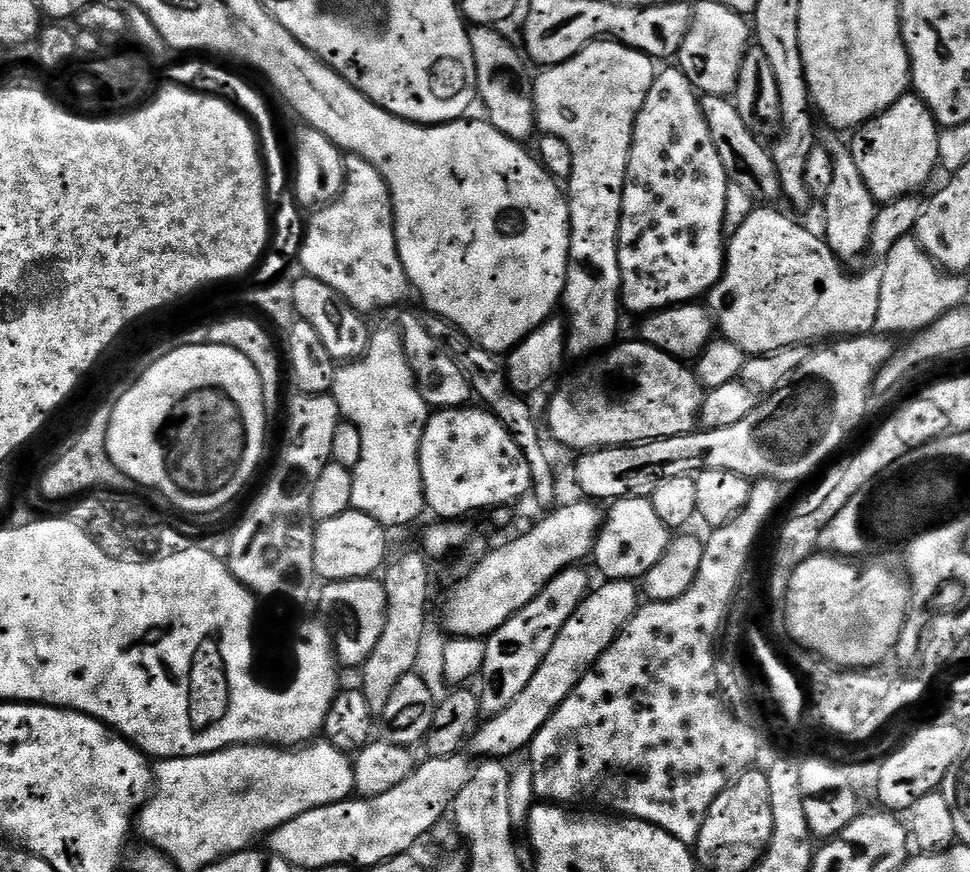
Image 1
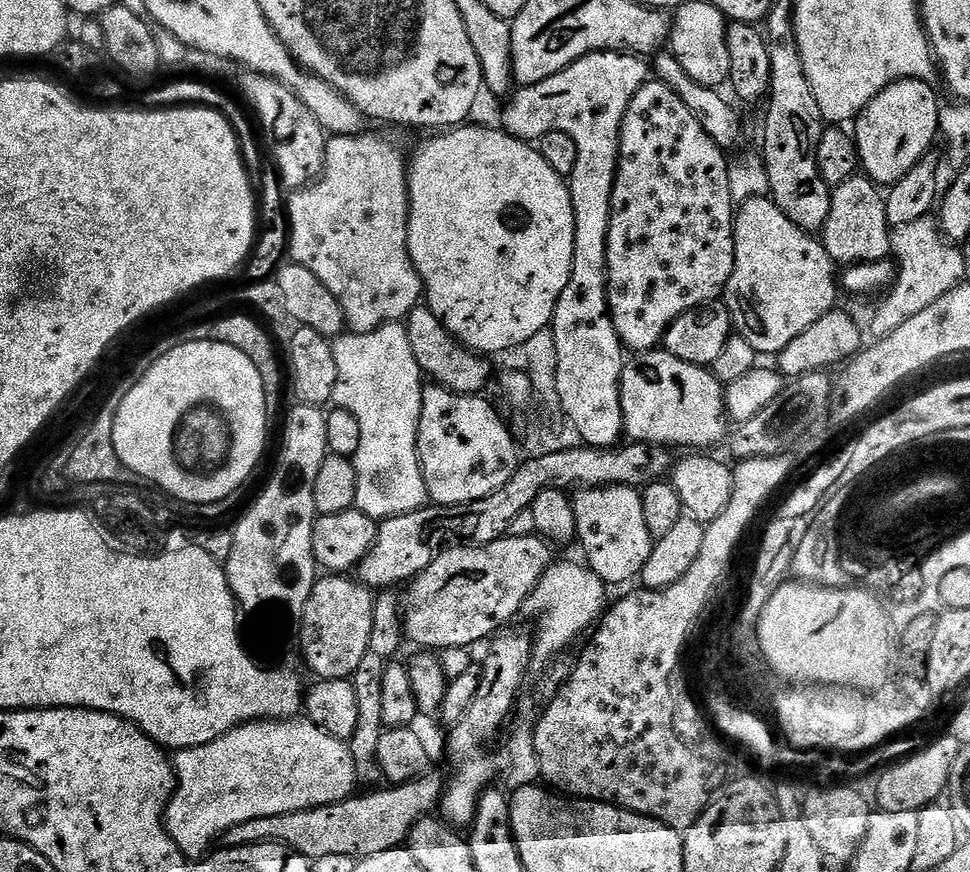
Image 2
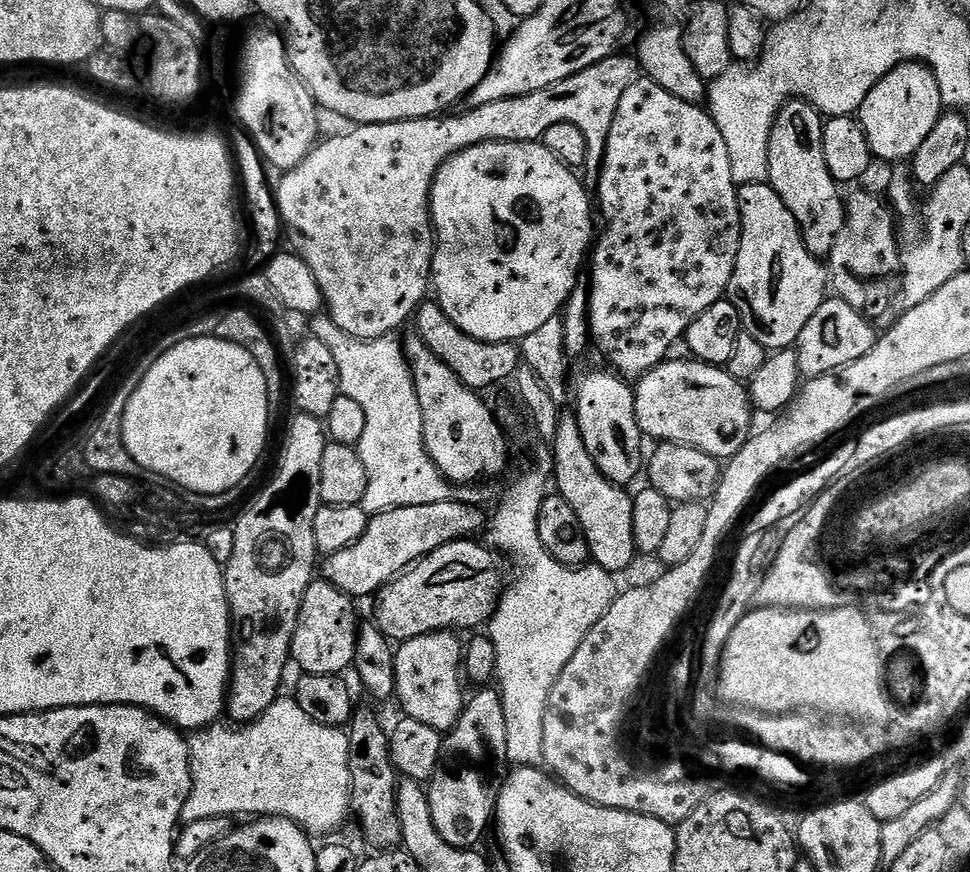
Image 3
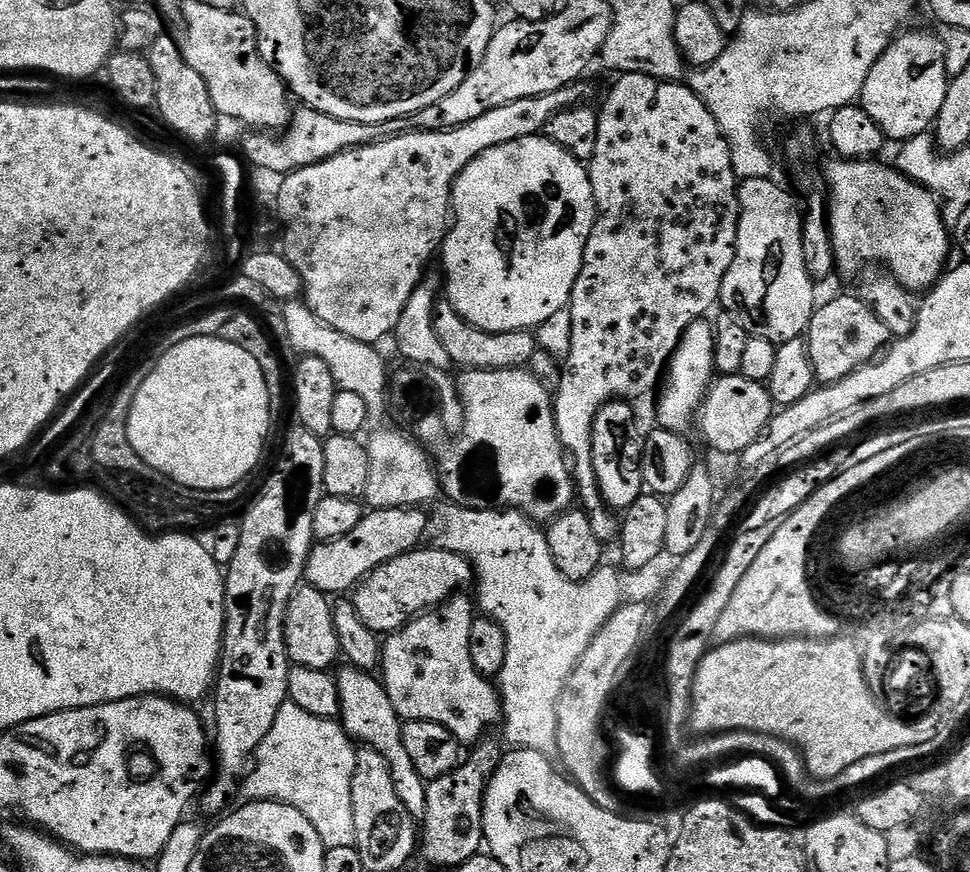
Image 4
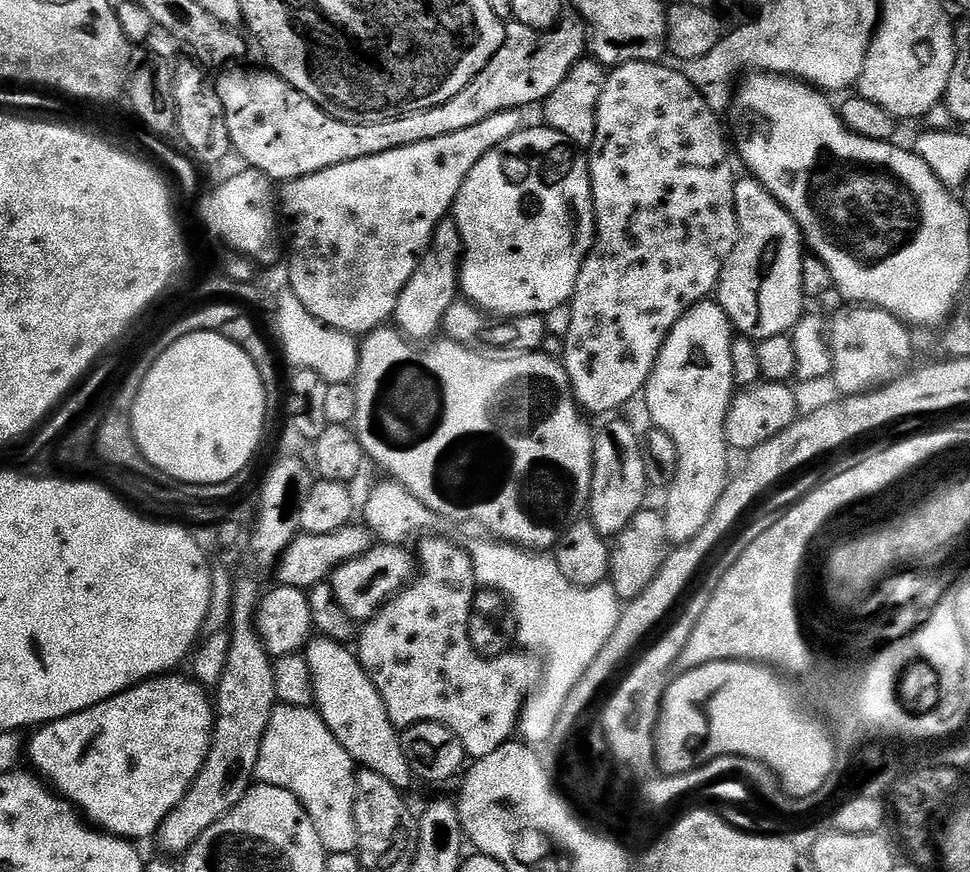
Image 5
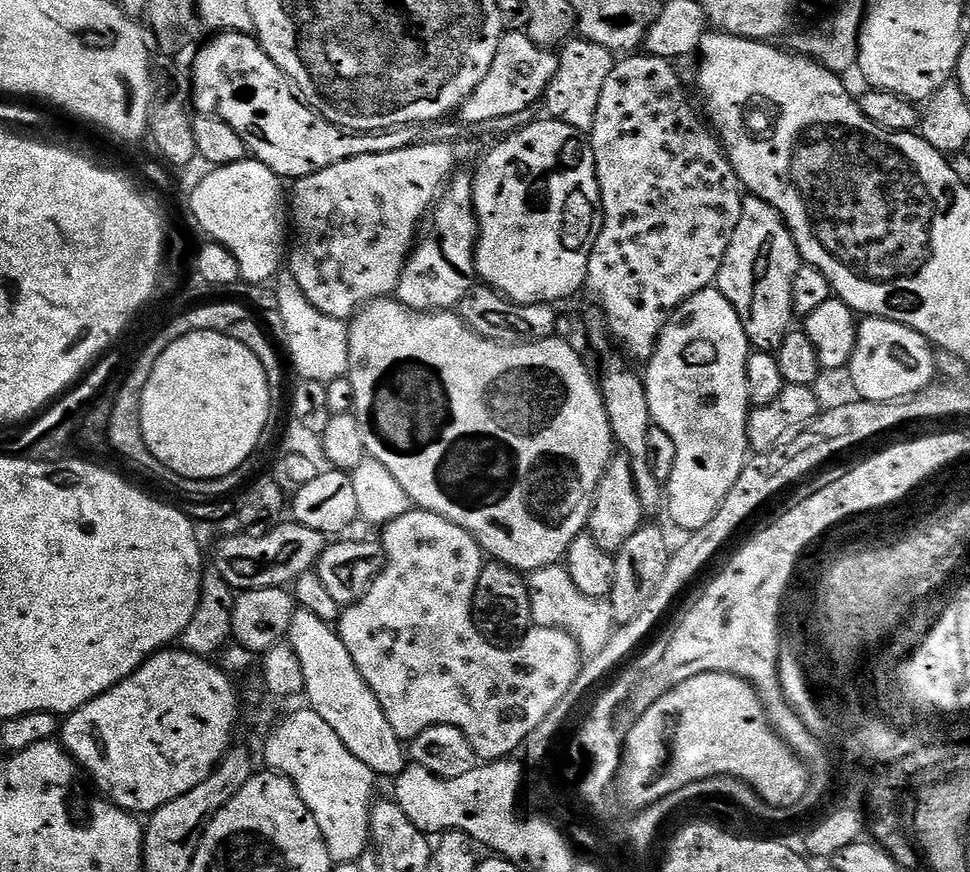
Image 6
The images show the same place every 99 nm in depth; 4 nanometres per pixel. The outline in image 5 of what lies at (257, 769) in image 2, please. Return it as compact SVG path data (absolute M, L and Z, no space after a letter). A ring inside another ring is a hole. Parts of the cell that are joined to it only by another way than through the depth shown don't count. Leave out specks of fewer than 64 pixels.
M277 703L272 711L268 732L260 744L260 763L263 783L290 790L290 794L299 798L329 853L357 851L358 830L354 822L354 798L358 765L352 755L344 749L342 742L338 742L330 726L326 726L326 722L315 707L303 708Z

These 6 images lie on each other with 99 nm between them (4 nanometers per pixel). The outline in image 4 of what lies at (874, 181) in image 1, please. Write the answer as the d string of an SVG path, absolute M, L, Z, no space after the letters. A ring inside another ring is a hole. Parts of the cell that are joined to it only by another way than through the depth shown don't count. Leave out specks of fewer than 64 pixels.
M908 32L896 37L892 41L892 44L884 53L882 58L878 58L876 65L870 70L870 74L866 78L866 82L862 86L860 91L860 99L858 101L859 107L866 110L866 114L870 114L870 118L874 118L874 122L878 122L878 126L884 131L885 137L889 141L898 140L897 142L905 142L914 138L915 135L922 135L927 133L929 129L935 125L938 118L938 110L942 110L942 102L946 102L946 94L948 93L948 85L950 83L950 77L948 74L948 67L946 66L946 58L944 57L944 42L939 35L931 36L928 32Z

